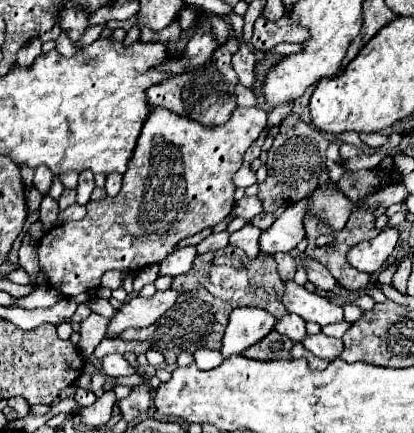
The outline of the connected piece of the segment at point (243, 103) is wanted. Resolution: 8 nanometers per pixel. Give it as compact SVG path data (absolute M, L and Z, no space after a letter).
M238 85L238 105L240 105L240 107L256 107L258 101L256 101L254 91Z

